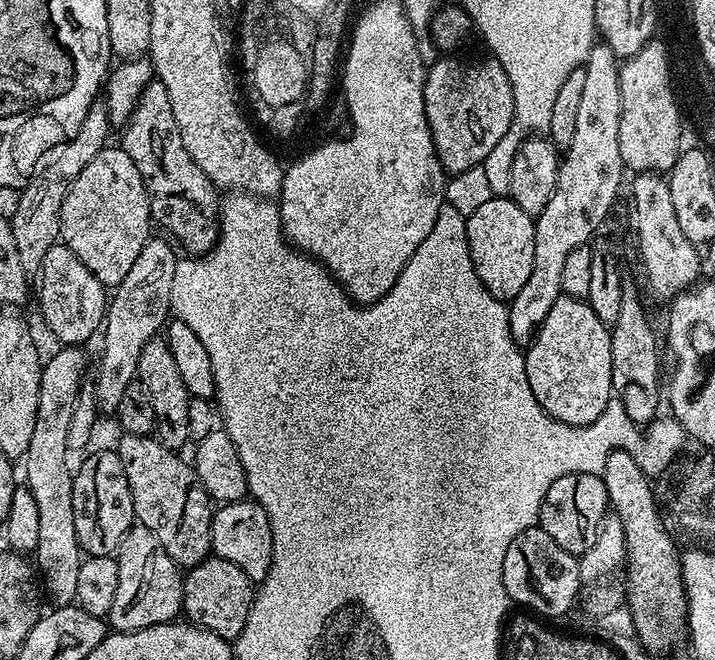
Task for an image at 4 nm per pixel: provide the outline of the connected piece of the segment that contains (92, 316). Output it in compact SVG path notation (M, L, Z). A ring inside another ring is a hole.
M62 242L50 246L50 251L40 267L38 283L40 283L40 312L44 315L44 324L61 340L59 342L61 345L84 346L95 332L97 335L101 331L106 311L106 288L98 282L98 278L94 278L94 274L90 274L90 270L86 270L86 266L82 266L82 262L78 262L74 250L70 250Z

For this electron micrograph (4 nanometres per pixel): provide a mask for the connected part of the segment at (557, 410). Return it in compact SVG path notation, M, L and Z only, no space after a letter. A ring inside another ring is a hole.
M561 295L560 300L554 302L550 314L546 314L546 322L542 322L538 334L524 352L530 390L534 390L534 398L538 398L538 406L542 406L546 414L550 414L558 422L583 428L587 424L593 424L601 416L608 403L614 399L610 374L611 337L609 325L603 324L598 314L594 314L587 299L573 300L571 296Z

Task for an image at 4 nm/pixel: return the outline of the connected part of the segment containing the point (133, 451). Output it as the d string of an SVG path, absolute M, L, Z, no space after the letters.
M121 435L120 445L114 451L120 455L122 470L126 470L126 482L130 486L130 498L134 502L134 514L139 527L150 530L158 542L162 542L162 550L170 554L176 567L187 570L198 566L212 555L212 514L214 502L206 494L202 482L198 482L198 474L191 463L180 457L179 451L170 449L155 435L130 436Z

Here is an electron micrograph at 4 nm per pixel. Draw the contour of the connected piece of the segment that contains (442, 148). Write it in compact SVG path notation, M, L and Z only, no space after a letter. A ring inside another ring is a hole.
M438 58L427 69L424 77L424 101L426 102L426 118L430 122L430 130L434 138L434 146L438 158L442 162L445 173L455 174L480 166L490 150L501 141L509 130L514 118L514 90L510 78L506 78L506 70L495 58L488 60L452 60L456 58Z

